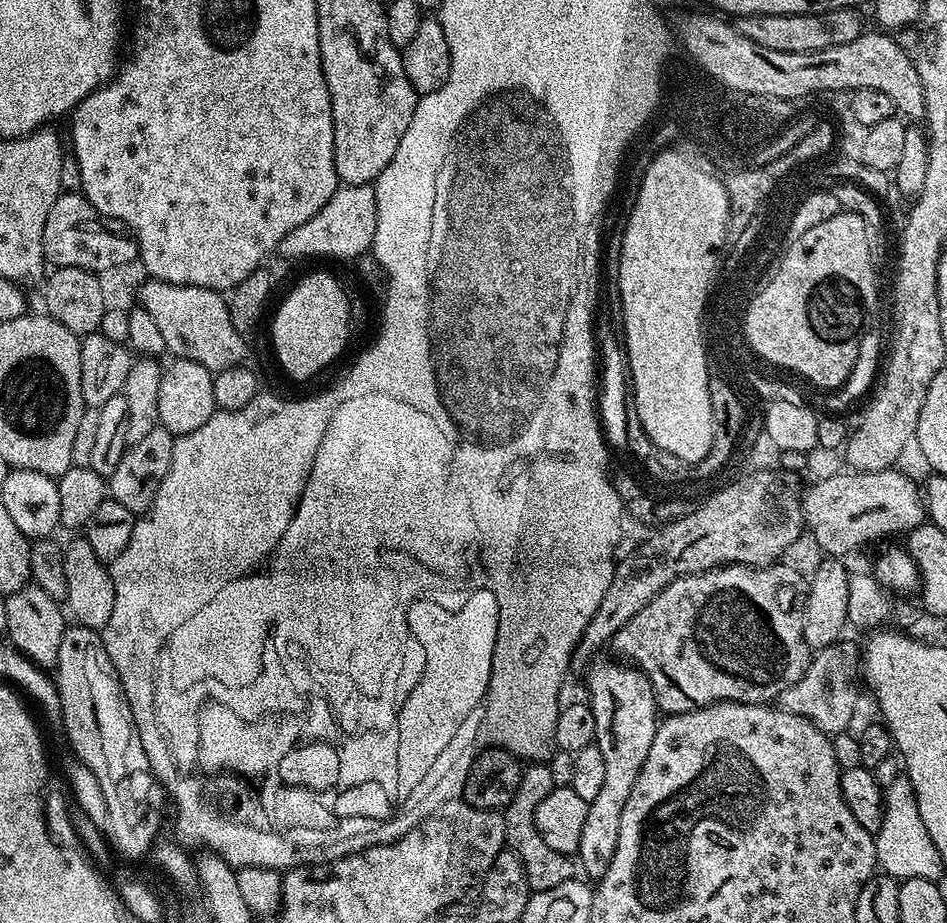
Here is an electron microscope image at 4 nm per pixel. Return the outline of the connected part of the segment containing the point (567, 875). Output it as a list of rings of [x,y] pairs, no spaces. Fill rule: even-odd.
[[[547,762],[529,763],[520,773],[518,790],[514,790],[514,798],[510,798],[510,802],[502,810],[504,817],[504,839],[510,851],[518,854],[518,858],[522,862],[522,870],[526,874],[526,882],[532,892],[554,890],[554,886],[562,886],[562,882],[571,880],[574,876],[574,872],[572,872],[572,864],[574,868],[573,857],[558,854],[558,850],[553,850],[551,846],[546,846],[546,841],[543,840],[542,834],[538,834],[538,826],[536,825],[538,802],[542,802],[542,798],[546,798],[546,794],[550,794],[557,787],[558,785],[554,782],[554,774],[550,774],[550,766]]]

